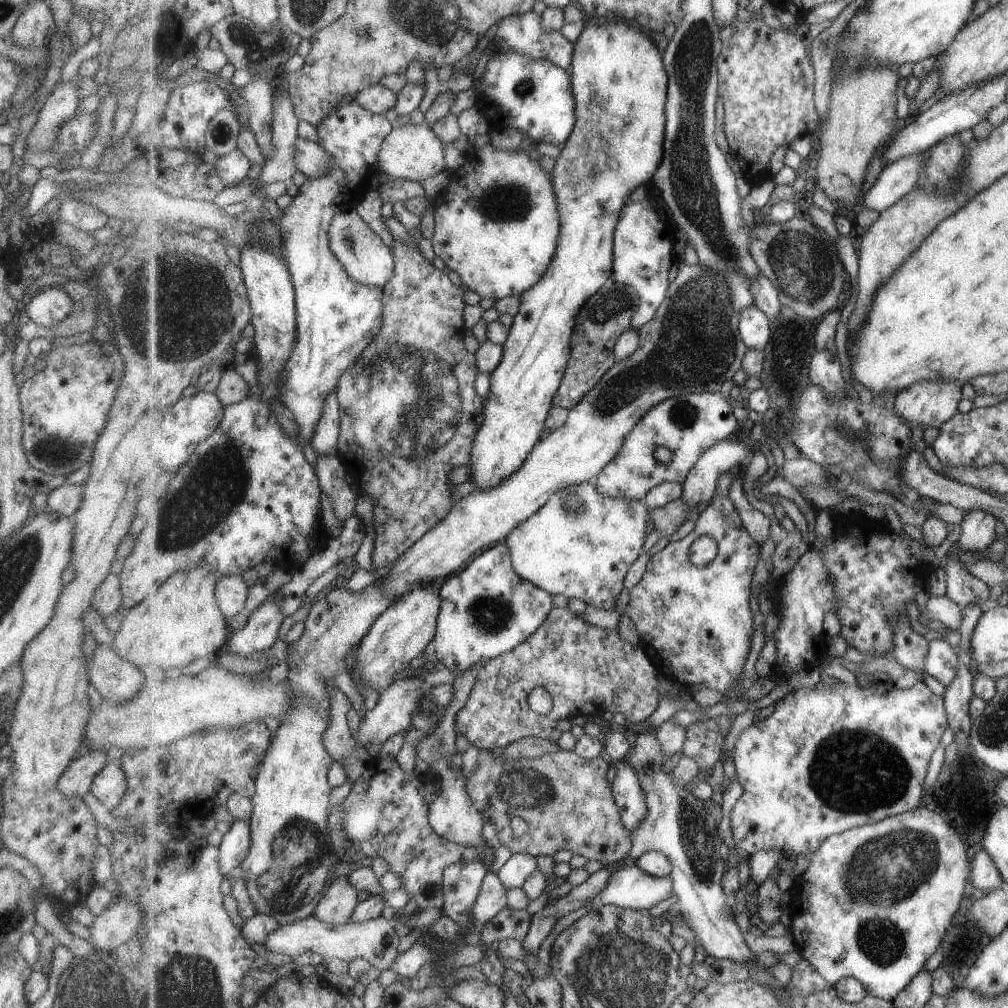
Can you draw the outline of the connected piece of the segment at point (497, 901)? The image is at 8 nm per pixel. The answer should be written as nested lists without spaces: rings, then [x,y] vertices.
[[[488,872],[481,894],[471,908],[471,918],[475,920],[473,924],[477,926],[477,930],[483,931],[505,908],[507,908],[507,889],[499,880],[498,874]]]

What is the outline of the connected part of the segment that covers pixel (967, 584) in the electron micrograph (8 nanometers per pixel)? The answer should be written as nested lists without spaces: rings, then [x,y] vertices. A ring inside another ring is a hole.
[[[947,559],[942,568],[946,573],[946,596],[951,598],[951,602],[960,607],[977,602],[982,610],[990,605],[988,603],[990,588],[979,578],[969,574],[965,565]]]

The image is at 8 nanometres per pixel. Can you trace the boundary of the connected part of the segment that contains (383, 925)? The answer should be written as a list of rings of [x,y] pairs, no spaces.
[[[313,916],[295,922],[285,924],[275,932],[267,935],[265,947],[271,953],[289,955],[291,958],[301,956],[305,952],[313,952],[325,958],[337,958],[342,961],[352,961],[356,958],[364,959],[380,972],[391,969],[397,959],[399,948],[399,934],[393,928],[393,921],[382,916],[363,923],[337,925],[322,922]]]

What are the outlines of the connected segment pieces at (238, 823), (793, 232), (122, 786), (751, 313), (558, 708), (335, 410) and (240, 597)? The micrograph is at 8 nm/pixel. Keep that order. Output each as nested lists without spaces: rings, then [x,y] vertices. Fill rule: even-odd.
[[[236,820],[232,830],[223,836],[219,846],[219,864],[224,877],[237,872],[251,849],[251,827],[247,820]]]
[[[800,216],[781,224],[765,224],[763,221],[758,226],[754,225],[749,252],[760,267],[762,275],[770,275],[773,279],[782,306],[793,308],[799,316],[807,320],[823,317],[827,312],[838,308],[843,300],[842,294],[851,294],[851,277],[843,263],[840,247],[825,230],[818,228],[809,218]]]
[[[116,757],[109,759],[95,774],[89,786],[89,795],[99,800],[105,810],[111,812],[119,806],[119,800],[126,792],[126,778]]]
[[[755,305],[745,308],[740,316],[740,332],[748,350],[763,350],[771,340],[770,319],[767,314]]]
[[[554,607],[541,628],[518,648],[480,668],[469,701],[457,714],[457,731],[480,751],[489,752],[501,750],[526,737],[549,739],[558,720],[571,720],[582,715],[601,717],[607,711],[611,714],[617,712],[626,717],[627,725],[643,723],[659,706],[659,676],[659,667],[650,660],[646,650],[625,642],[619,636],[619,628],[601,629],[586,622],[582,615],[573,614],[569,608]],[[537,686],[543,686],[553,696],[554,708],[545,716],[538,716],[529,706],[529,696]]]
[[[332,391],[323,404],[323,416],[315,428],[315,436],[310,441],[317,454],[329,454],[336,456],[339,454],[339,424],[341,422],[341,410],[339,410],[339,400],[337,394]]]
[[[224,576],[215,588],[219,608],[228,620],[244,611],[249,596],[249,584],[243,576]]]

